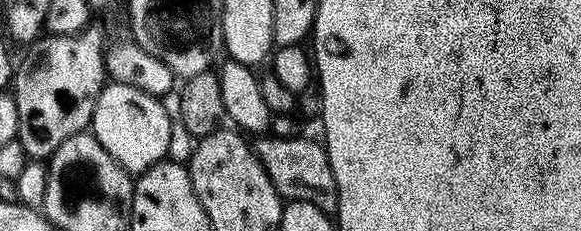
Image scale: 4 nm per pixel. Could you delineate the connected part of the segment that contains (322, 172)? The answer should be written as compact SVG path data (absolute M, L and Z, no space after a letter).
M261 136L254 141L253 149L280 197L315 205L328 204L329 201L332 203L338 199L336 176L333 175L332 165L329 164L326 147L320 141L317 143L306 136L298 138Z

